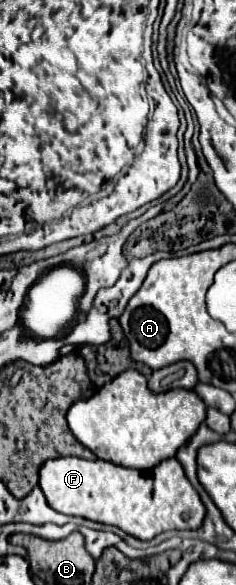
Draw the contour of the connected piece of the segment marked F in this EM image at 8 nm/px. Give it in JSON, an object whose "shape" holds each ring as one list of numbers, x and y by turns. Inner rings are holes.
{"shape":[[59,457,59,459,47,461,41,467,39,487,43,489,47,503,55,511,65,513,65,515,85,517,85,519,107,523,107,525,115,525,121,531,125,531,127,535,133,535,135,539,143,539,143,541,149,541,155,535,169,531,169,529,199,529,205,519,205,505,203,505,199,493,195,491,195,487,187,481,185,471,177,459,167,459,167,461,159,463,159,467,153,467,151,471,135,471,135,469,113,465,113,463,101,461,101,459,85,461,79,457]]}

